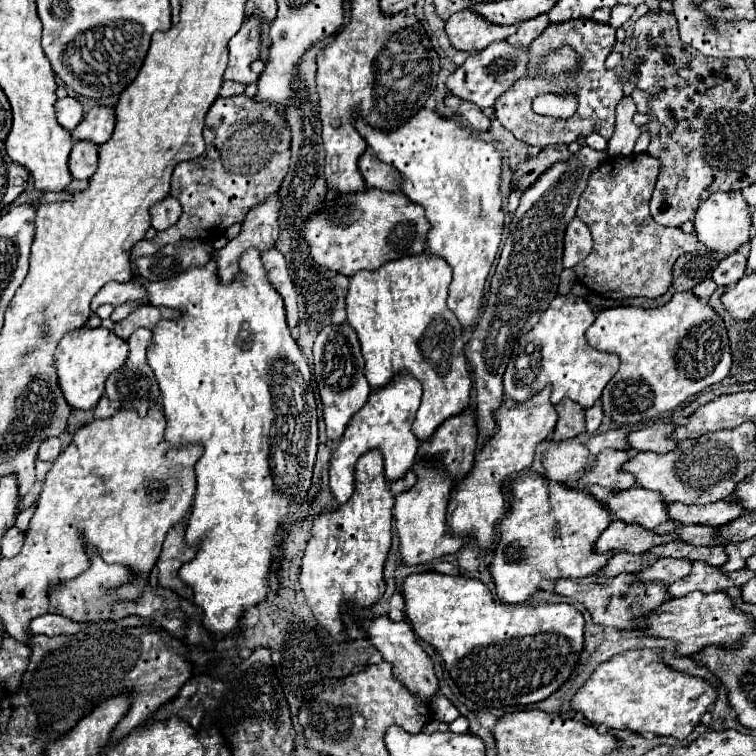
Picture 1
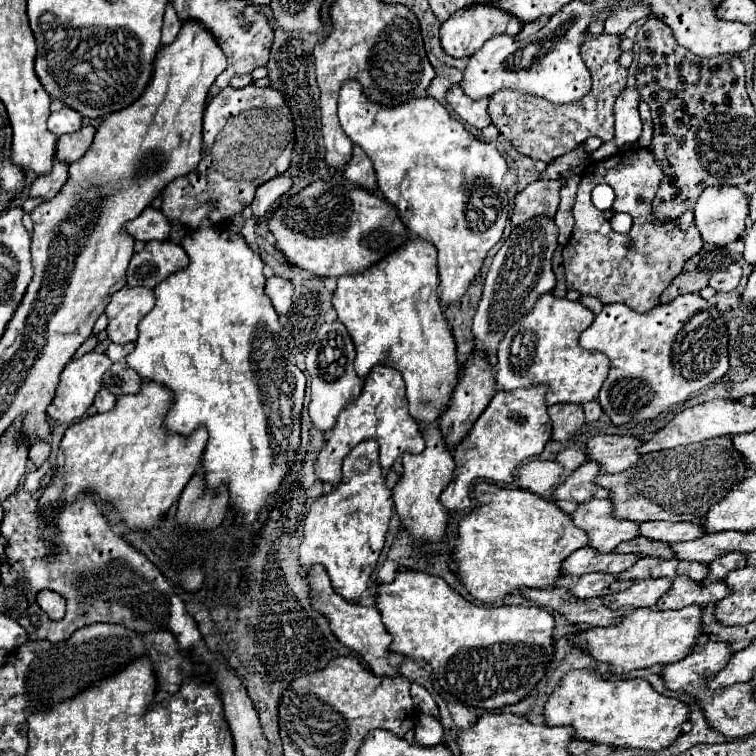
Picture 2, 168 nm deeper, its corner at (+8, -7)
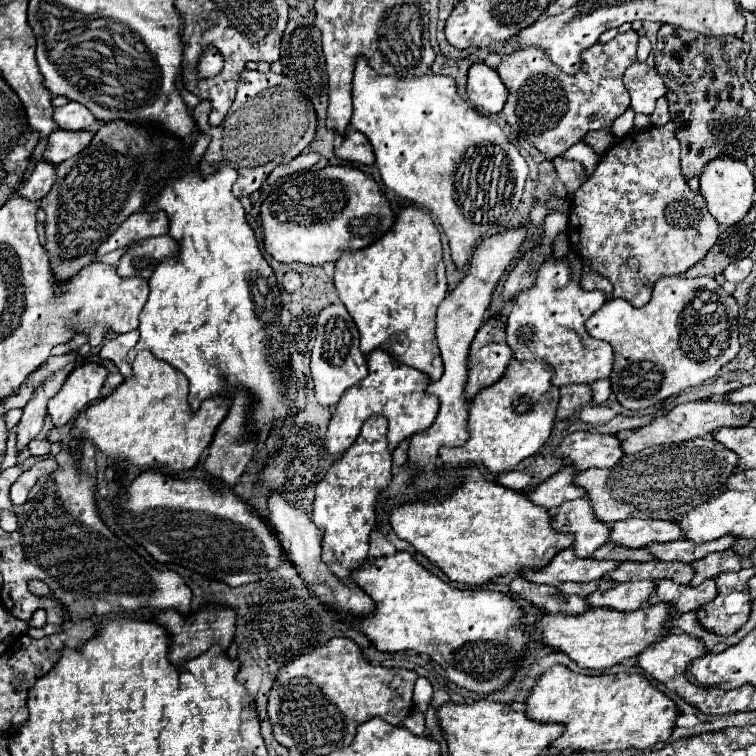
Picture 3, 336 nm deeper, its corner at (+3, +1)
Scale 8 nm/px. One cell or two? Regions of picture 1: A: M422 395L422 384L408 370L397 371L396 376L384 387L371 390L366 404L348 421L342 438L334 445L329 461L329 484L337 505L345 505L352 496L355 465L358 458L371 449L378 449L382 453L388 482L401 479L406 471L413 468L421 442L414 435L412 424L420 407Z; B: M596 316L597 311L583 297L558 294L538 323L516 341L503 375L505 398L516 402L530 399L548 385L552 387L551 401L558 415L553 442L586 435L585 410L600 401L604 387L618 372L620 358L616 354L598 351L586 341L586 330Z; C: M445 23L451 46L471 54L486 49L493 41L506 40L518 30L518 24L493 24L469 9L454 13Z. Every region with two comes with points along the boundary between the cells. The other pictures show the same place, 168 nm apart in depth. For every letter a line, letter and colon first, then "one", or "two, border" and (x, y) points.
A: one
B: two, border (555, 405), (562, 398), (569, 398), (578, 403), (584, 410)
C: one

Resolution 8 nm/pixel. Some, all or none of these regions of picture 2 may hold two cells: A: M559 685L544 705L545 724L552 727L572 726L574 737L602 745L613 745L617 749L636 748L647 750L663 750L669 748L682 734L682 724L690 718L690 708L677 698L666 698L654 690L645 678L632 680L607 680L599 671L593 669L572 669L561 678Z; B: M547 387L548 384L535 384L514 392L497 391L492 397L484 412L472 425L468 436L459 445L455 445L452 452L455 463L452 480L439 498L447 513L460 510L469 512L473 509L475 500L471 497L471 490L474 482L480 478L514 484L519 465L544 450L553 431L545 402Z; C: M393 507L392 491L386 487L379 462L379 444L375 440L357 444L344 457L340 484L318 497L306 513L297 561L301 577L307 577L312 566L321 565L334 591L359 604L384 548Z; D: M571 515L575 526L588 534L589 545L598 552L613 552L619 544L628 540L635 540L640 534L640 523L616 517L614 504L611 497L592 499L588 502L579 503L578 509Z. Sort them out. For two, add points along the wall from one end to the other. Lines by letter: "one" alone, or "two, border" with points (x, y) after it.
A: one
B: one
C: one
D: one

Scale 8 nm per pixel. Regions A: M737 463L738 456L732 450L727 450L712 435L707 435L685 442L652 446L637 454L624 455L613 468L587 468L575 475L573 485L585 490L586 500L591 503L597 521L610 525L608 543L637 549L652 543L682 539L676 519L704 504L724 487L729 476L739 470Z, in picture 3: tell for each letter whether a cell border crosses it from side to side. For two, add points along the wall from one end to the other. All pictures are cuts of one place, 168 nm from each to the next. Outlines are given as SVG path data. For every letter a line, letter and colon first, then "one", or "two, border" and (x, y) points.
A: two, border (675, 521), (632, 517), (615, 521), (610, 525)

